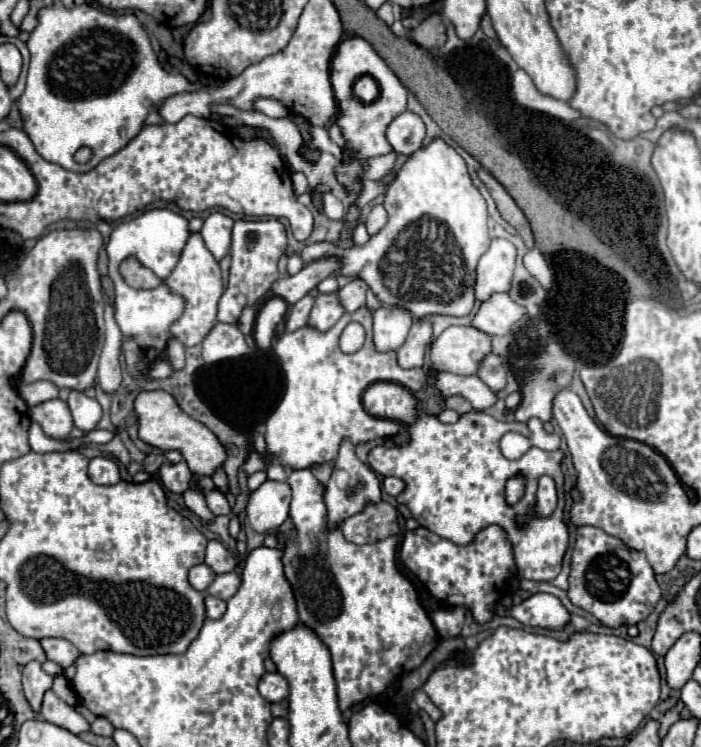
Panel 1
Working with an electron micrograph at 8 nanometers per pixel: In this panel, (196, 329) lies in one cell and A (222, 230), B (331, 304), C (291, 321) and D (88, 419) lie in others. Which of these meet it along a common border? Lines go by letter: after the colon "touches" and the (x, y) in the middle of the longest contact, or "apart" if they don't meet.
A: touches (207, 247)
B: apart
C: apart
D: apart

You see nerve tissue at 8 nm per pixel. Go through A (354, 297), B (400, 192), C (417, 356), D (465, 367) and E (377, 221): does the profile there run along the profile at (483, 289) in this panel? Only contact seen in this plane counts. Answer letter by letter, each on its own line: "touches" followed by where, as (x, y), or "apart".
A: apart
B: touches (476, 266)
C: apart
D: apart
E: apart

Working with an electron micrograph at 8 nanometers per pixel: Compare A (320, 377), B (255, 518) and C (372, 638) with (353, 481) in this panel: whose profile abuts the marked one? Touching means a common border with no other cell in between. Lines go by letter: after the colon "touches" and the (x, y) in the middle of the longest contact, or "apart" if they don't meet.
A: touches (340, 446)
B: apart
C: touches (326, 513)

